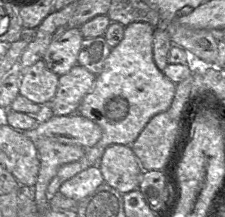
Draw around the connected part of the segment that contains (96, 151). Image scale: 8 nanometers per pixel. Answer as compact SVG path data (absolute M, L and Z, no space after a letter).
M133 22L125 26L123 39L111 48L101 73L96 76L93 88L85 95L77 111L99 125L102 131L101 139L92 147L84 147L85 155L81 160L59 168L47 187L48 197L54 196L60 186L76 174L91 166L98 166L108 146L131 146L150 119L171 106L176 84L168 79L154 62L153 34L154 27L146 22Z

